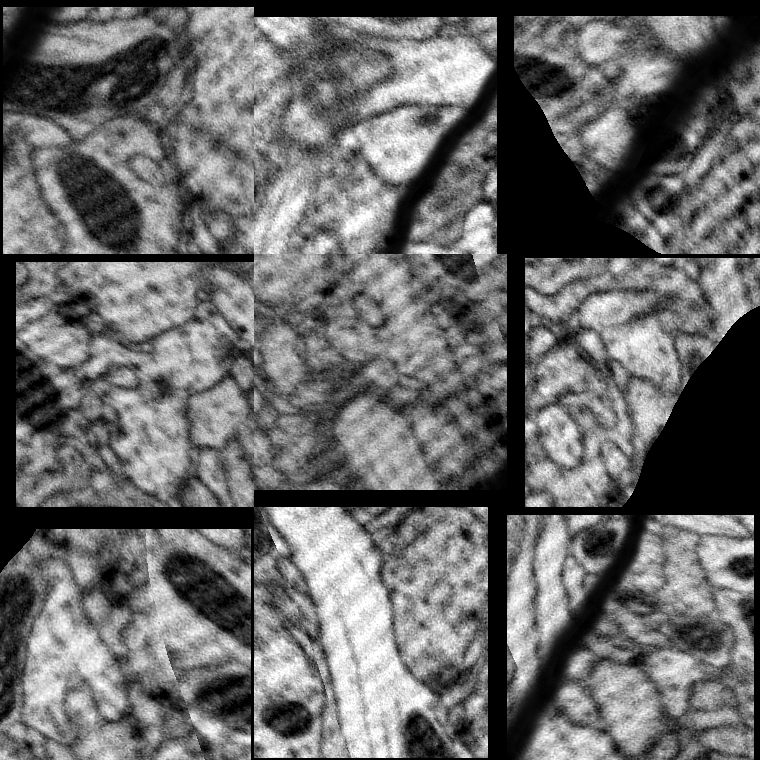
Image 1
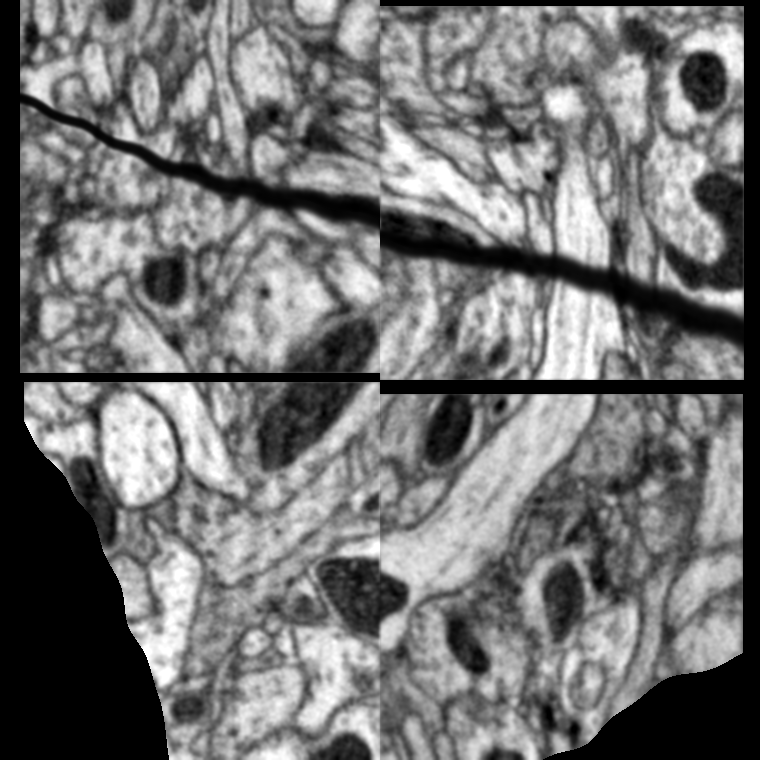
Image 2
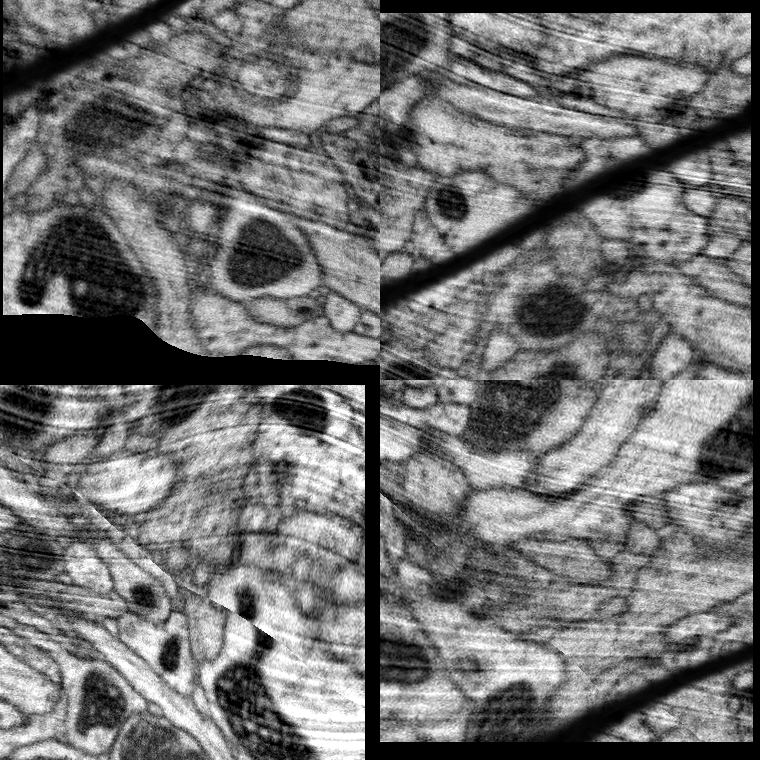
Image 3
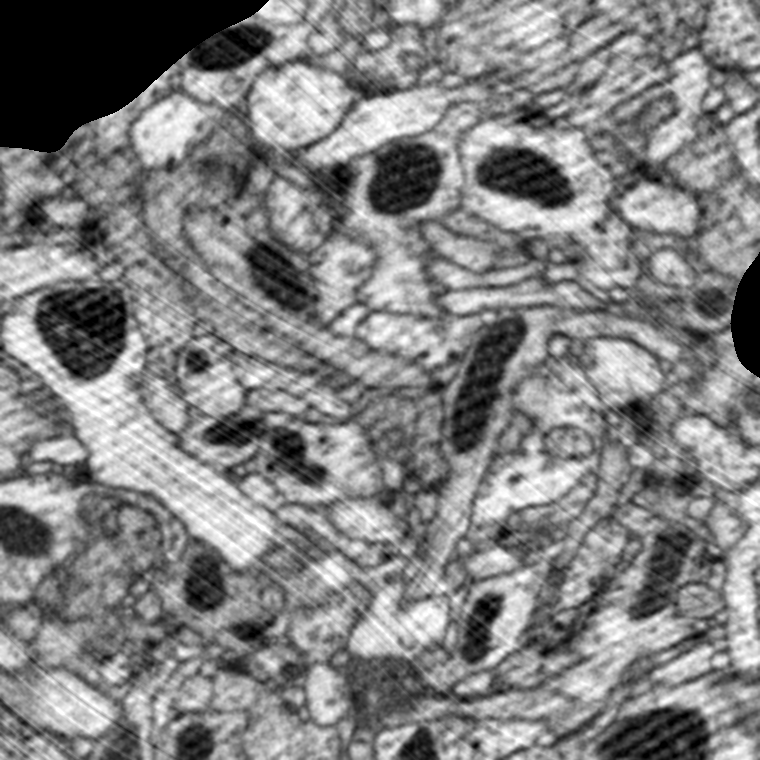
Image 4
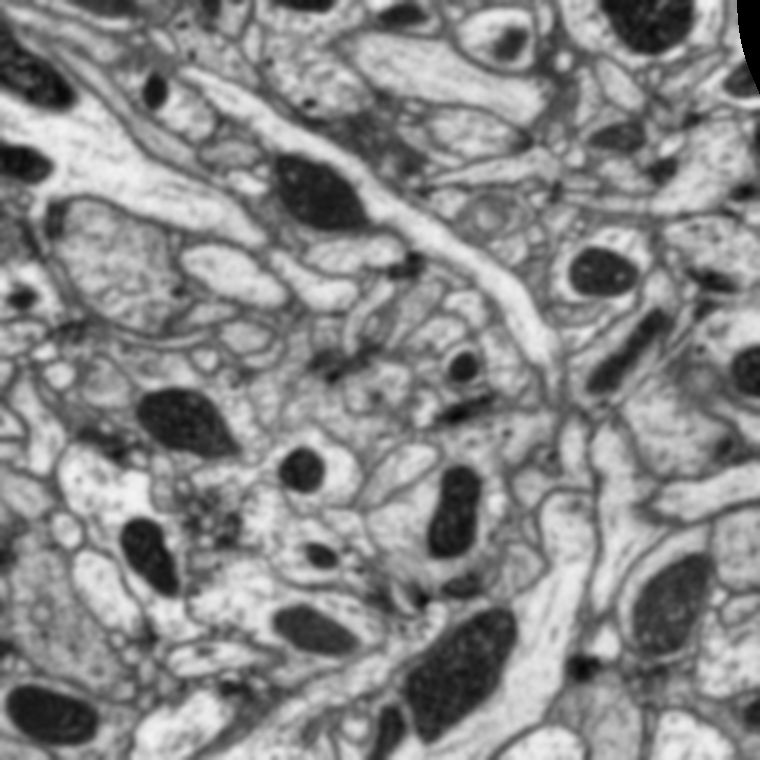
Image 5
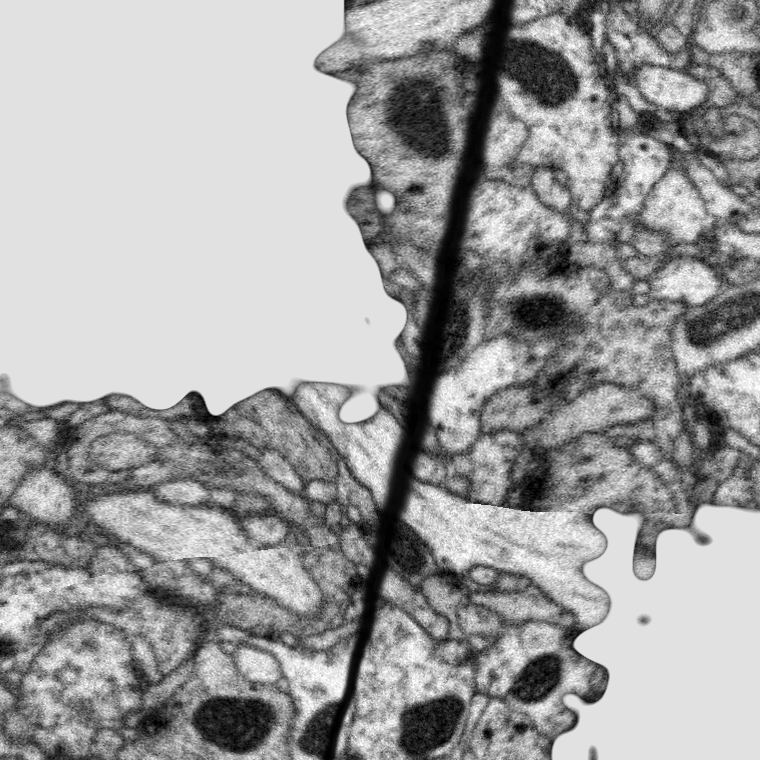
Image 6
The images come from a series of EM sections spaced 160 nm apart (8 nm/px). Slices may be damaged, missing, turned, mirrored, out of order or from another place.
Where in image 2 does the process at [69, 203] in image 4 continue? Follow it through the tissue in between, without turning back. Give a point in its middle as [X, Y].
[256, 642]

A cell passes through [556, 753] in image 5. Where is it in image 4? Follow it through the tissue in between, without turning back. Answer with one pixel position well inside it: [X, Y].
[290, 106]

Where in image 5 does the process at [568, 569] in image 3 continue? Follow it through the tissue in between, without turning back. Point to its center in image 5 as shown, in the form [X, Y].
[534, 491]

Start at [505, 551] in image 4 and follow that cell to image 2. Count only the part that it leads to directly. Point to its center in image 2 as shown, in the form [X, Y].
[541, 237]

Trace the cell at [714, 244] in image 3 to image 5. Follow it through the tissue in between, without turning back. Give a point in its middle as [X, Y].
[47, 435]

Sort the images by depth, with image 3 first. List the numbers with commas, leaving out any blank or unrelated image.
3, 5, 1, 6, 2, 4

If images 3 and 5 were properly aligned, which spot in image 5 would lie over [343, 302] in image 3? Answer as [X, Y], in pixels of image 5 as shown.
[389, 14]

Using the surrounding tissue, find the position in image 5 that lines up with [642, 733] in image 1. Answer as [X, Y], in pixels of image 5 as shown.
[239, 282]

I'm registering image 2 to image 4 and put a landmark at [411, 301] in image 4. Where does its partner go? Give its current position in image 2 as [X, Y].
[305, 228]

